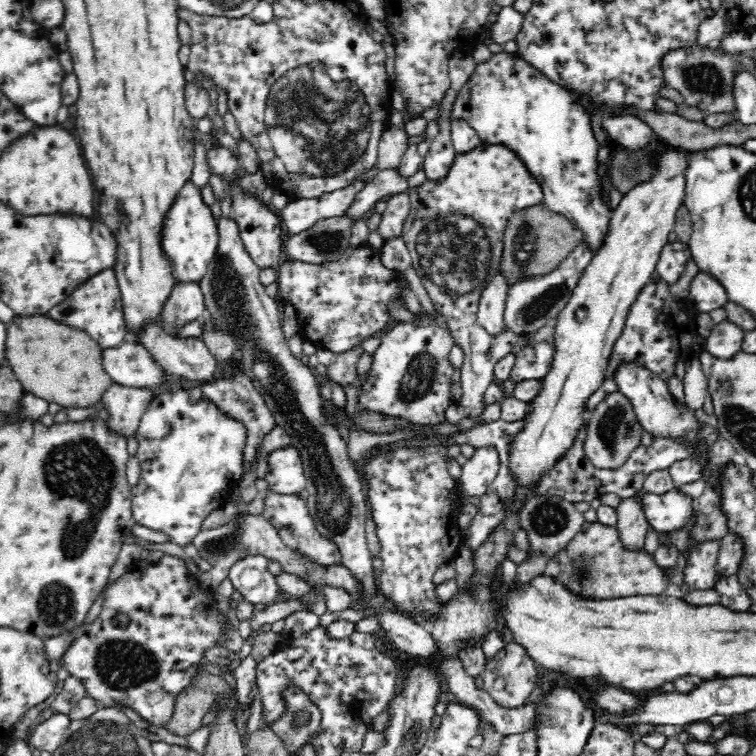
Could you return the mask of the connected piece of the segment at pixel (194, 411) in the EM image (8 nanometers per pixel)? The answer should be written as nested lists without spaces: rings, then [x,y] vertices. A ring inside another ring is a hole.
[[[180,390],[174,393],[160,393],[156,395],[153,400],[153,404],[149,406],[149,409],[142,416],[140,421],[138,432],[136,434],[136,440],[138,440],[137,454],[139,464],[141,466],[141,477],[136,486],[131,487],[131,506],[133,519],[140,524],[156,528],[158,530],[164,530],[173,539],[176,545],[185,547],[192,542],[194,536],[196,536],[201,530],[201,522],[212,512],[212,510],[220,507],[227,501],[227,493],[225,493],[233,483],[238,483],[238,480],[242,478],[241,460],[242,460],[242,447],[246,438],[245,430],[242,428],[238,421],[234,422],[220,412],[214,403],[208,402],[204,398],[201,400],[192,400],[192,396],[188,393],[188,390]]]

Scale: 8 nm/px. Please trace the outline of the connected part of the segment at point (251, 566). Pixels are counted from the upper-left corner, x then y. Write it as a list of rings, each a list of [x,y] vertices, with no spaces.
[[[247,555],[230,564],[226,579],[242,597],[242,601],[271,605],[278,594],[278,584],[274,574],[268,570],[270,561],[261,555]]]

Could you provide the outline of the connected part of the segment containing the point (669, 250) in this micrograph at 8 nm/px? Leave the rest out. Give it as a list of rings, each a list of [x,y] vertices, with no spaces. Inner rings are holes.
[[[668,243],[660,253],[655,266],[656,278],[668,285],[676,284],[684,272],[686,262],[691,257],[691,250],[688,243]]]

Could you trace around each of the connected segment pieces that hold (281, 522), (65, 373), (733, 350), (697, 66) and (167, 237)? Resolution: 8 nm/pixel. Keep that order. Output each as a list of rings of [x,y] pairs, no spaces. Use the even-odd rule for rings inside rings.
[[[267,489],[262,494],[264,498],[263,515],[278,531],[278,534],[290,548],[306,552],[321,564],[334,564],[341,561],[340,554],[334,543],[322,539],[315,529],[313,518],[309,515],[309,508],[298,495],[280,494]]]
[[[14,315],[5,323],[5,355],[7,364],[15,380],[27,393],[36,394],[48,402],[62,404],[62,407],[86,407],[98,402],[108,383],[112,381],[100,366],[100,348],[98,344],[82,330],[76,330],[46,315]]]
[[[727,320],[716,324],[706,338],[705,349],[712,357],[721,361],[729,361],[741,351],[744,330]]]
[[[699,46],[680,47],[665,50],[660,58],[660,71],[662,71],[665,84],[679,91],[684,101],[705,114],[726,112],[732,110],[734,105],[732,74],[738,63],[749,67],[752,58],[747,53],[729,58],[716,49],[700,48]]]
[[[192,179],[179,190],[173,203],[171,214],[166,220],[164,235],[165,247],[170,257],[174,259],[179,280],[200,280],[207,272],[209,265],[215,259],[220,242],[218,223],[214,212],[204,202],[202,189]]]

